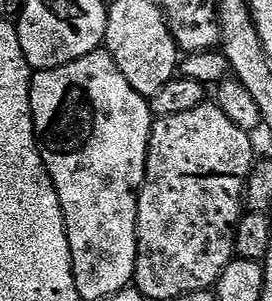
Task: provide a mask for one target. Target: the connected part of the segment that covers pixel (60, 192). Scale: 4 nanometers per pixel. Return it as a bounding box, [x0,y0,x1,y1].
[31,48,153,278]

